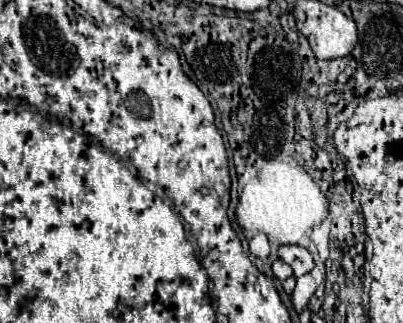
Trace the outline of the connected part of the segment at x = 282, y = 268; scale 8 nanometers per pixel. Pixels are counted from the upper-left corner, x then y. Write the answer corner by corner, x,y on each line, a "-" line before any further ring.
276,259
276,261
272,263
272,271
274,271
274,275
276,275
280,281
286,281
286,279
292,275
292,267
290,267
288,263
284,263
282,259

